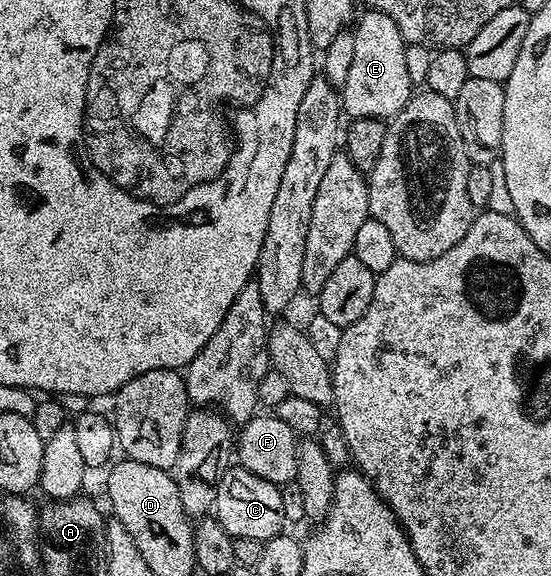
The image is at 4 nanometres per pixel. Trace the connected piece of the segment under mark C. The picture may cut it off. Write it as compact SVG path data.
M232 465L225 476L221 476L221 484L217 484L213 517L232 538L248 538L264 543L267 539L274 538L285 526L281 489L269 480L261 480L261 476L253 476L253 472L249 472L244 466Z

